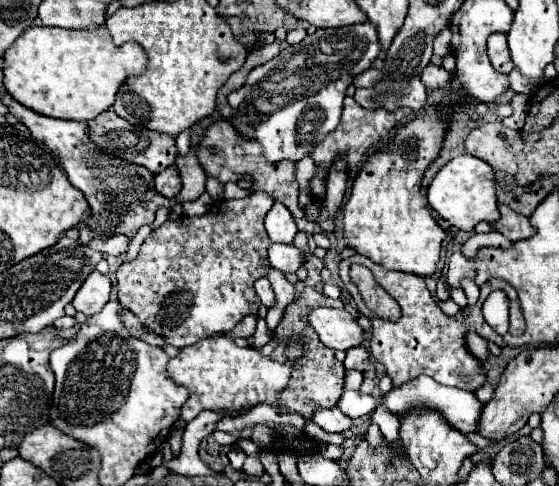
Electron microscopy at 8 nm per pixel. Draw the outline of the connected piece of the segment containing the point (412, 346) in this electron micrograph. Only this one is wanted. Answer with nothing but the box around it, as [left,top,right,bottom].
[340,255,504,391]

